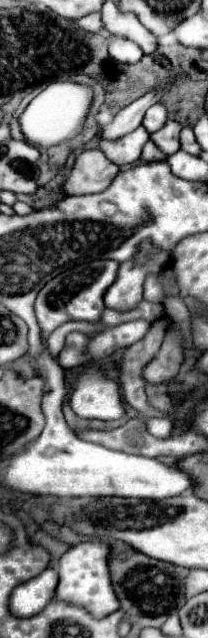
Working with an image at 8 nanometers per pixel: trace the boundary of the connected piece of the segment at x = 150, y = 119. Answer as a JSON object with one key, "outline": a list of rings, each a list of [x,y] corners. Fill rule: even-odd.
{"outline":[[[155,104],[147,110],[143,118],[143,126],[147,128],[147,132],[155,132],[165,124],[165,120],[167,120],[167,108],[163,104]]]}

